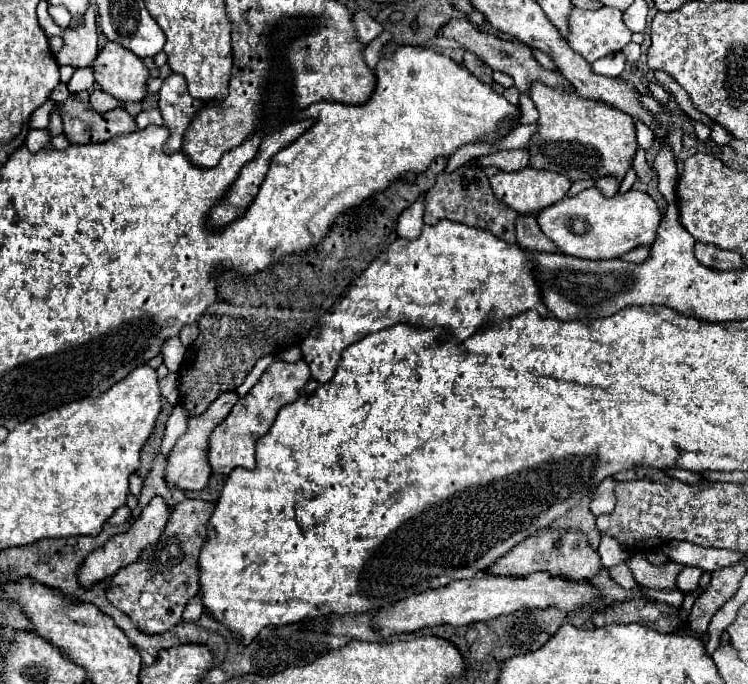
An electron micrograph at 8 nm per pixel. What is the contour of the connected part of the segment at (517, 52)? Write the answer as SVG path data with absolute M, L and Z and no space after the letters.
M453 19L453 21L449 21L449 23L441 29L441 37L459 41L467 51L475 53L475 55L477 55L481 61L485 61L491 69L503 71L505 75L513 77L515 87L517 87L521 93L527 93L533 81L541 81L541 83L545 83L545 85L549 85L549 87L555 87L555 85L569 87L569 81L565 81L565 77L561 77L561 75L555 73L555 71L549 71L549 69L541 67L541 65L533 59L529 45L525 45L525 43L521 43L521 41L505 41L505 39L495 37L495 35L477 31L477 29L475 29L469 21L465 21L465 19Z

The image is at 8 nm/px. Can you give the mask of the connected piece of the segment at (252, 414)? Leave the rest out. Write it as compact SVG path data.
M303 359L297 363L283 363L283 361L271 363L265 369L265 373L261 375L261 379L251 387L249 395L239 399L235 403L235 407L231 409L231 413L209 435L207 459L209 459L213 473L229 475L235 467L253 469L253 465L255 465L255 443L269 431L279 409L293 403L299 397L299 391L305 387L309 377L311 377L309 367L305 365Z

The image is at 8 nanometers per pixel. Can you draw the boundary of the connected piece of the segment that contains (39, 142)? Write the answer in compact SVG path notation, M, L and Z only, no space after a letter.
M41 129L41 131L29 131L25 145L27 145L27 149L31 149L31 151L39 151L39 149L43 149L45 145L49 145L49 141L51 141L51 137L49 137L47 129Z

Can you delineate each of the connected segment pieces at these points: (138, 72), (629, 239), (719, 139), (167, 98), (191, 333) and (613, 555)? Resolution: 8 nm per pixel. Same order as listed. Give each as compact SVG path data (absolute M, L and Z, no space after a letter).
M107 41L91 63L95 81L121 101L143 101L147 97L149 71L141 59L119 43Z
M589 187L575 197L565 197L541 209L537 223L565 255L581 259L615 259L641 243L653 245L661 217L663 213L657 209L655 201L643 191L629 189L627 193L605 197L597 187Z
M713 123L713 125L711 125L711 139L713 139L717 145L729 145L731 135L729 135L719 123Z
M171 73L159 89L157 107L163 115L163 121L165 121L163 125L171 133L169 139L163 145L163 151L165 153L175 153L183 145L183 133L189 127L189 119L195 117L195 113L199 113L203 103L189 95L187 83L181 75Z
M194 323L191 325L184 325L180 334L179 338L184 347L189 347L195 339L197 339L199 334L198 323Z
M601 535L601 545L599 545L599 557L601 557L601 563L605 569L617 565L617 563L623 563L625 559L629 559L629 551L621 545L617 545L617 541L613 537L607 537L607 535Z

